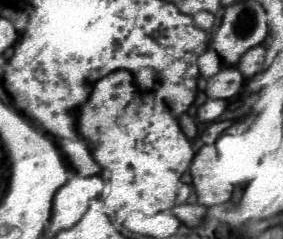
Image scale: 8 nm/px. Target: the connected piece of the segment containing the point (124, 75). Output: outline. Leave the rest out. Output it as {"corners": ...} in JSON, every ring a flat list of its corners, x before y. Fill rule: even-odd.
{"corners":[[114,71,112,75,94,83,94,91,88,103,84,103,84,107,80,109,78,131,84,139,92,143,96,163,108,173,108,179,122,193,122,199,130,209,154,215,176,205,176,195,182,185,180,177,184,175,184,171,188,171,194,159,194,147,178,127,178,121,170,113,166,103,158,97,158,89,150,93,138,93,128,71]]}

